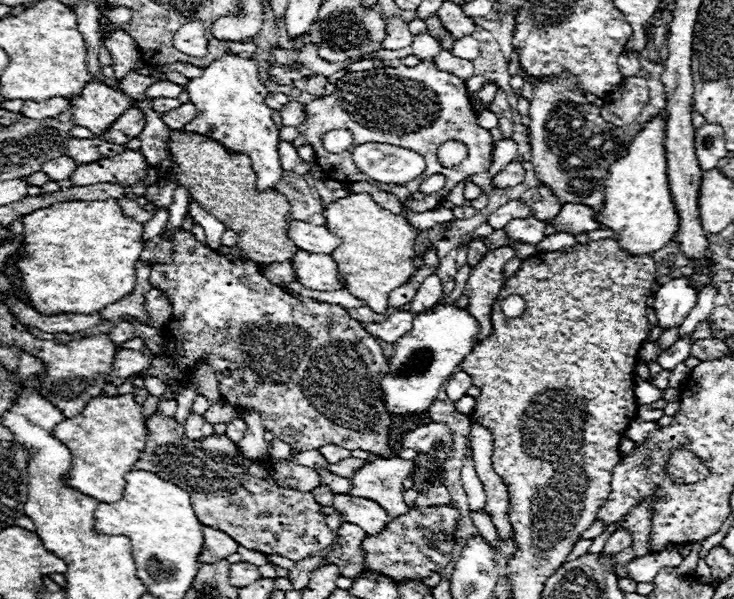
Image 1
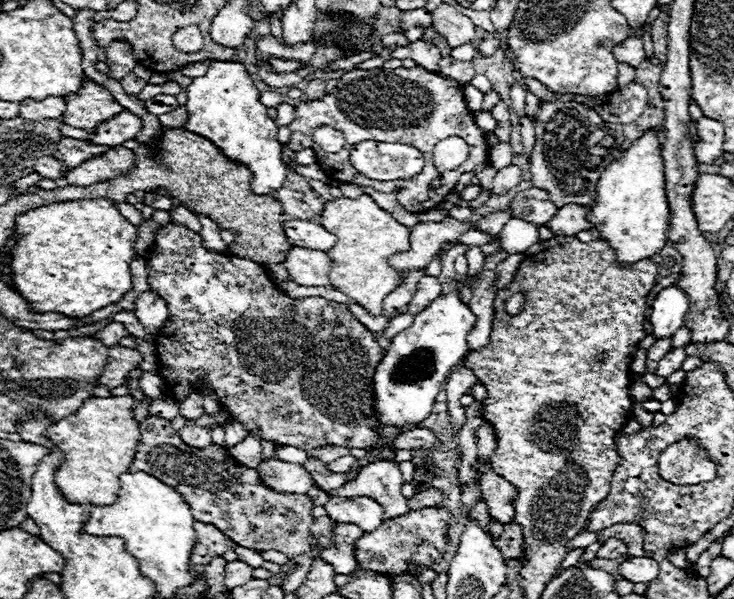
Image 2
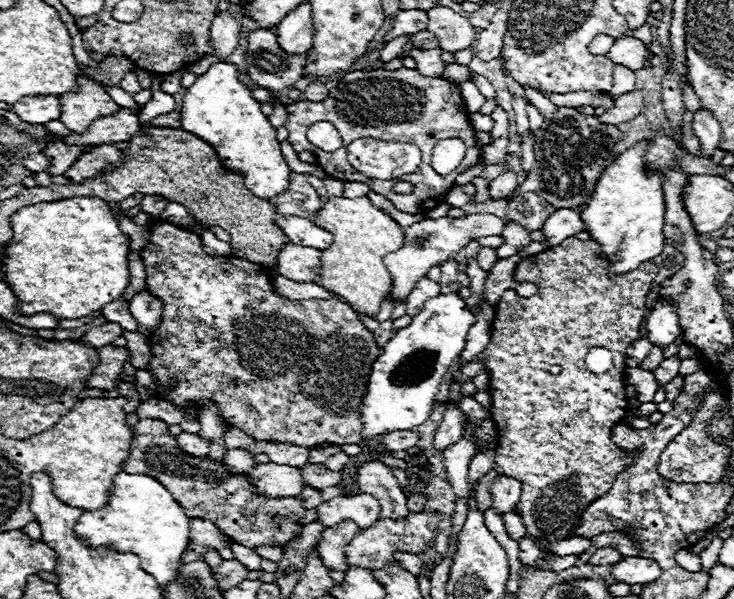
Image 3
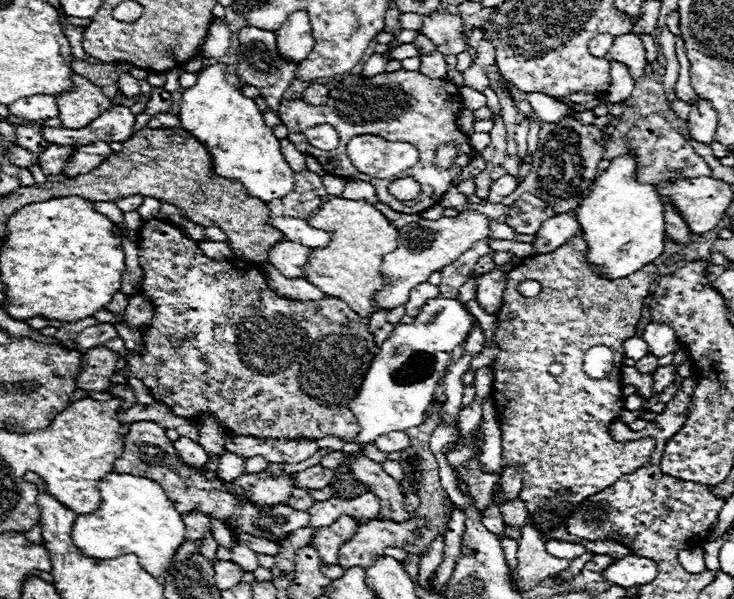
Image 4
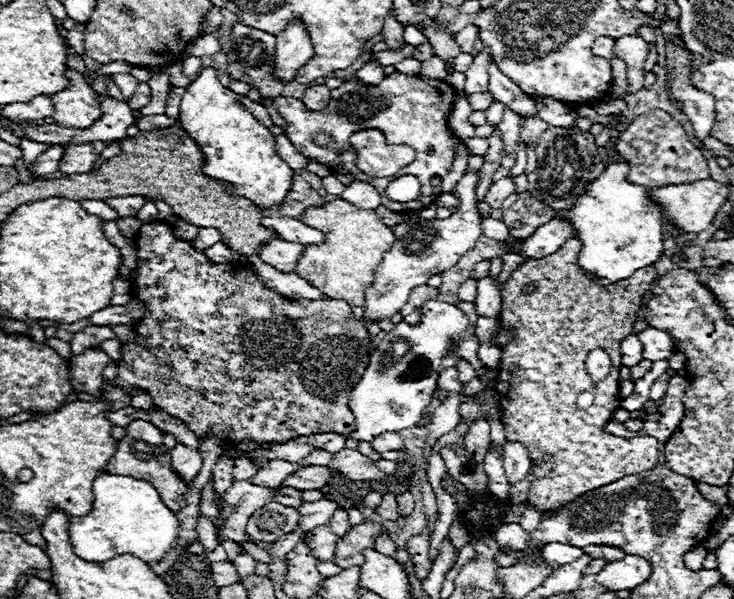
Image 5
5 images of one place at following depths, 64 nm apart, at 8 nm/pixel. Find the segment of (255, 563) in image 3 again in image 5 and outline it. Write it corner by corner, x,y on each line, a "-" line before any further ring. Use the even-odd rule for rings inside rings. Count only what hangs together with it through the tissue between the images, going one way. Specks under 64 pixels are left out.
238,554
238,558
234,560
234,568
238,572
238,582
242,582
244,576
254,572
254,558
248,554

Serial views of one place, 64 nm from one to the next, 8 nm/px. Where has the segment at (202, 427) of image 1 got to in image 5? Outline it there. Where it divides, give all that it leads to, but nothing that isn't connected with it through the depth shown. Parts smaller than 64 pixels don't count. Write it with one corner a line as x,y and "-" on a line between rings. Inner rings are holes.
176,444
176,448
170,452
170,462
172,462
172,470
176,470
176,474
184,482
190,482
202,468
200,452
194,452
182,444

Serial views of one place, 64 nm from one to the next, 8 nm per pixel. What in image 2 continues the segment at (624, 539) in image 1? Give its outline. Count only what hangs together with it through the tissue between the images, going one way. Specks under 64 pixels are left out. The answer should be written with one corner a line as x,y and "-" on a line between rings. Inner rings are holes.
608,540
596,554
596,558
604,558
604,560
614,560
614,558
620,558
626,554
626,546
620,542
620,540

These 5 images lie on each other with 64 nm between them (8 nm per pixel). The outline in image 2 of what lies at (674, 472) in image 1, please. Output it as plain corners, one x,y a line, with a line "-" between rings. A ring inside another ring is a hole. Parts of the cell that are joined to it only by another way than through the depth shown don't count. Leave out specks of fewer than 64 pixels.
694,438
670,444
658,462
658,472
672,484
700,484
716,478
716,464

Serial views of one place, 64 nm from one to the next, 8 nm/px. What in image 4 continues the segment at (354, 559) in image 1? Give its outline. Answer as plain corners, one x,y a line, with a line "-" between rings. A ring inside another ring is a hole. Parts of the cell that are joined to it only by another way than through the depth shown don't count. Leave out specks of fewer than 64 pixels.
340,516
336,524
316,530
312,538
312,546
316,548
322,564
338,564
338,550
346,540
352,538
352,534
356,532
356,526
358,524
354,522
354,518

